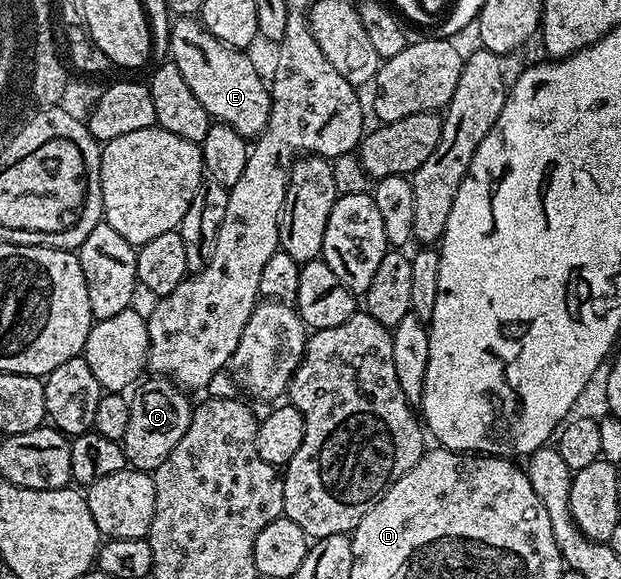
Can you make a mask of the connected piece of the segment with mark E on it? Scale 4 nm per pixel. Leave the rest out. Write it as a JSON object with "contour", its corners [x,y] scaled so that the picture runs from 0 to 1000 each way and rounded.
{"contour":[[[290,29],[271,55],[274,105],[293,126],[312,168],[325,174],[325,188],[346,211],[370,216],[385,233],[411,237],[432,218],[438,193],[433,145],[412,124],[406,102],[391,86],[351,71],[316,29]]]}

